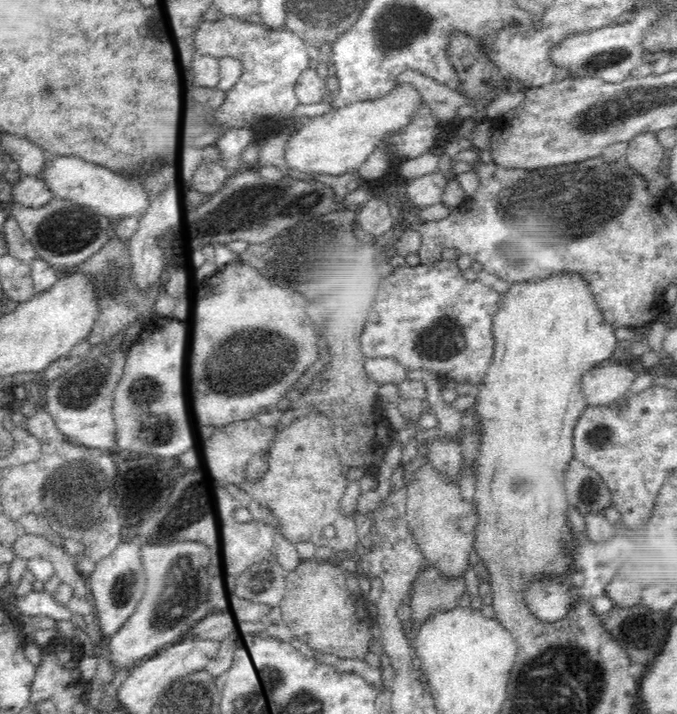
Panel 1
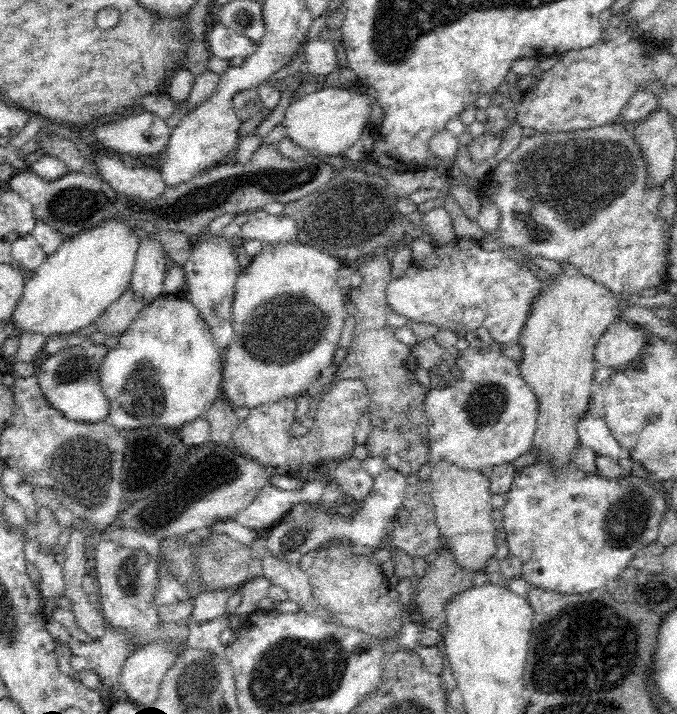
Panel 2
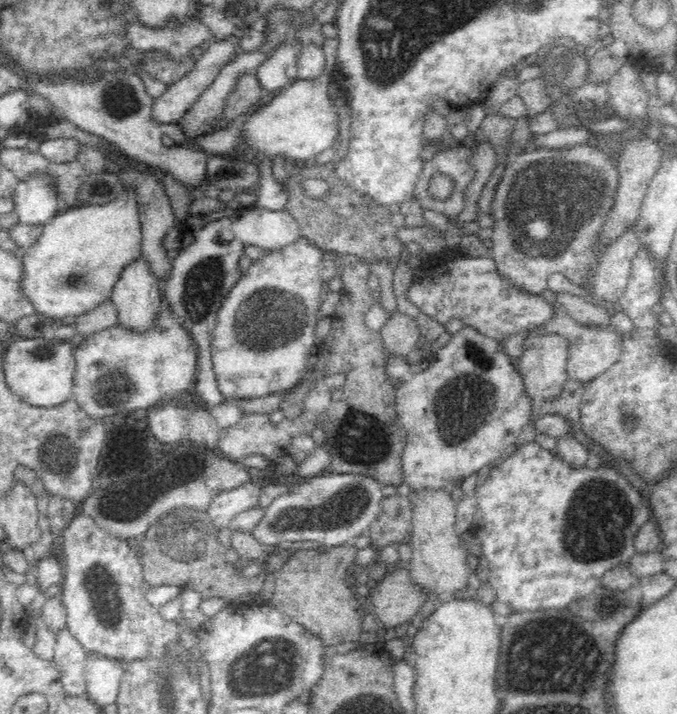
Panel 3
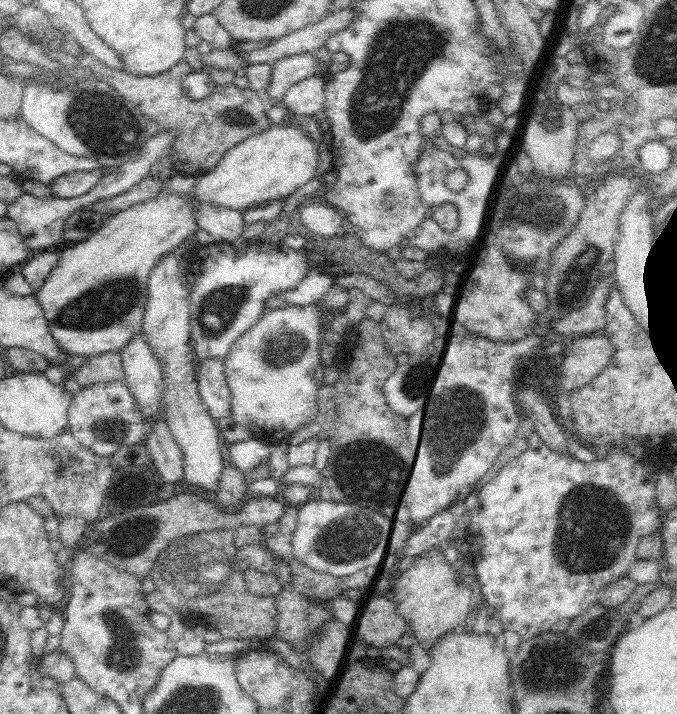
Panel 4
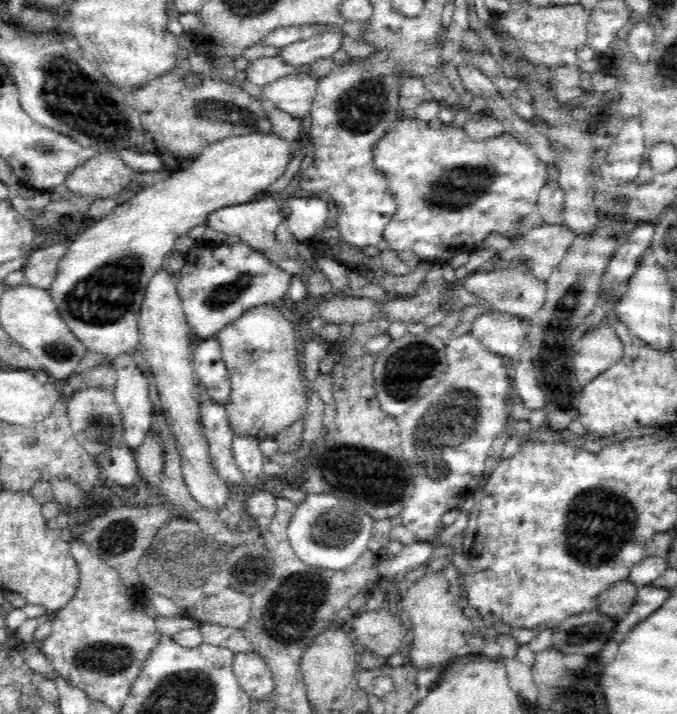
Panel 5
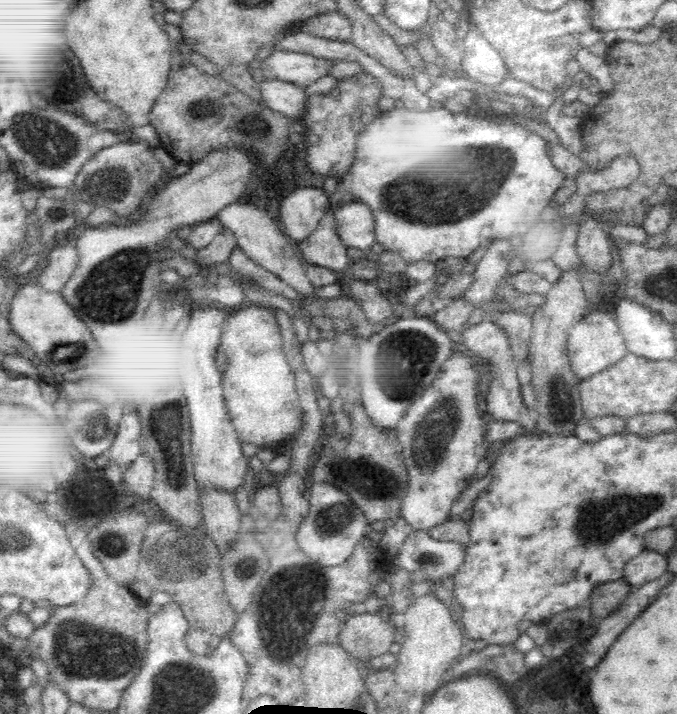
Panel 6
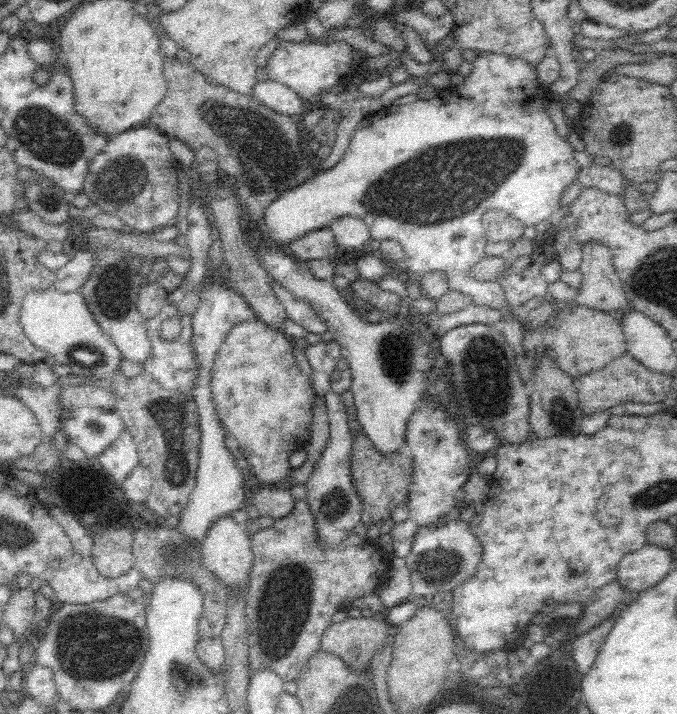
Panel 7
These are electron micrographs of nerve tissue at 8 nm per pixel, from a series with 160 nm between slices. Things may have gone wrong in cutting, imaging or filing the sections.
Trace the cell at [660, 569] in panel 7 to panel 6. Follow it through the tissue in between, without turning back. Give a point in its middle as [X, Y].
[649, 566]

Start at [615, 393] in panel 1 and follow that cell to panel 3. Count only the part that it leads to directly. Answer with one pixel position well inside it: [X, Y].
[591, 350]

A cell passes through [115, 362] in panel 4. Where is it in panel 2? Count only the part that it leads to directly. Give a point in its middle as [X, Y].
[117, 319]

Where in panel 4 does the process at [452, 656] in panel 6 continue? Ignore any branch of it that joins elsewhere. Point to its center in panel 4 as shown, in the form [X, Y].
[432, 596]

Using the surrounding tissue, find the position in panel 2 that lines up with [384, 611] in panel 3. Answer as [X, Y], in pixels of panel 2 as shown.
[415, 608]

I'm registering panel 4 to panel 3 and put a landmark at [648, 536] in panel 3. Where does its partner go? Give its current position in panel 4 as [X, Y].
[649, 549]

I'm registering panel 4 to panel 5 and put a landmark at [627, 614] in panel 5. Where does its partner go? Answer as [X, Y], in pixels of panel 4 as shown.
[621, 612]

